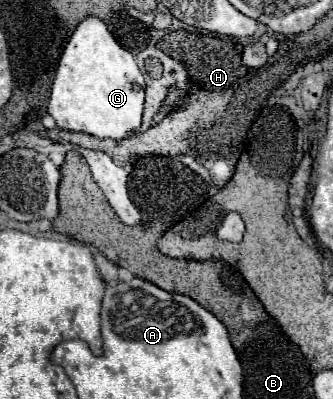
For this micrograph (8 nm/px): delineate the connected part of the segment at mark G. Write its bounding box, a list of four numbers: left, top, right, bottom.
[48,17,144,139]

